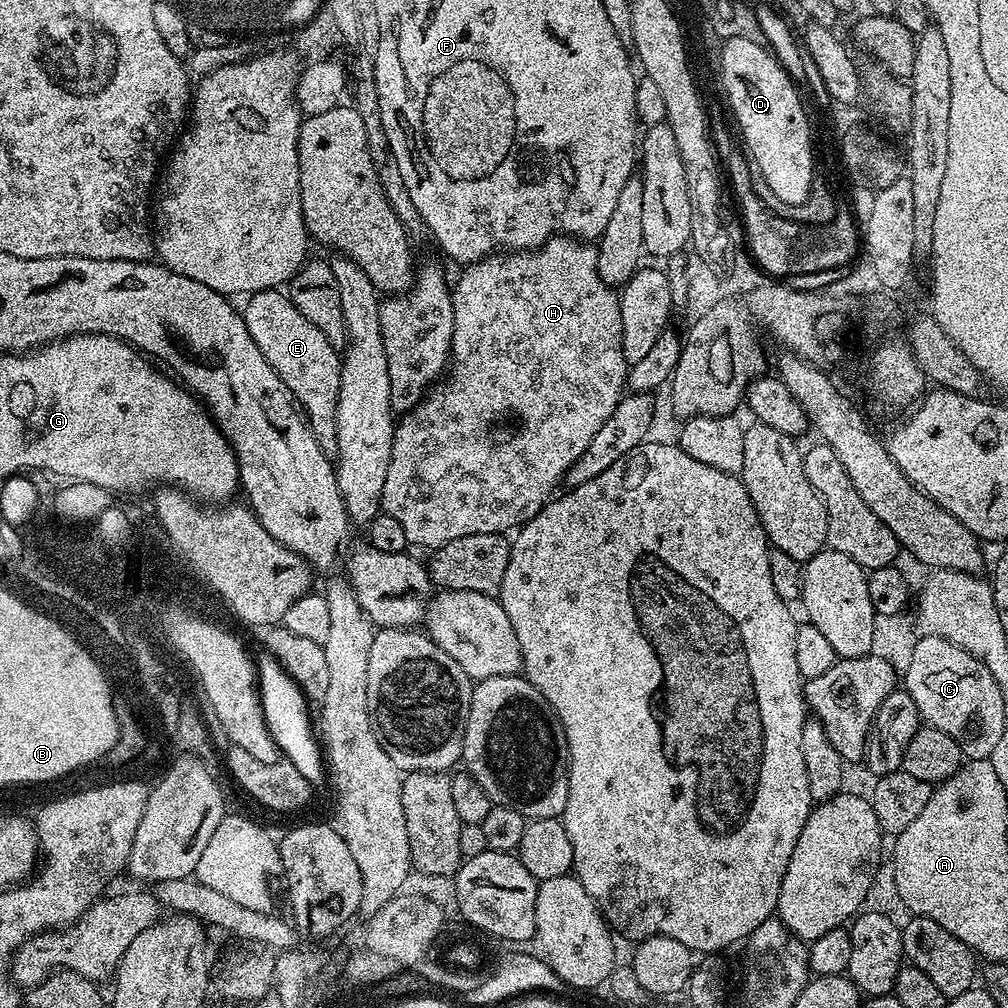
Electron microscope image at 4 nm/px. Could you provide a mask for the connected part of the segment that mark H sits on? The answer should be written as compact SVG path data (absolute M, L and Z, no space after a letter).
M557 234L538 248L508 250L503 254L486 256L467 265L461 272L464 273L454 280L452 288L454 334L450 367L420 403L399 417L392 433L390 470L386 470L386 482L380 495L382 512L402 526L409 545L417 544L427 550L441 548L446 542L454 542L454 538L466 538L466 534L504 534L509 531L507 528L519 529L527 520L537 516L541 508L553 499L555 488L561 487L564 473L574 466L578 458L582 458L594 434L602 430L602 422L614 414L614 406L618 406L621 396L625 395L630 367L622 354L620 298L617 289L598 274L598 254L591 243L567 234Z

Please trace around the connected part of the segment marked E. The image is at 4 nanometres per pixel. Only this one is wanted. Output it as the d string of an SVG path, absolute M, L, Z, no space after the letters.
M268 288L251 293L246 301L248 305L242 308L242 315L246 330L250 330L250 338L254 338L254 346L262 350L262 358L270 362L278 378L282 378L284 385L292 391L319 444L325 450L335 449L341 353L326 338L326 334L310 322L310 318L302 318L283 291Z

